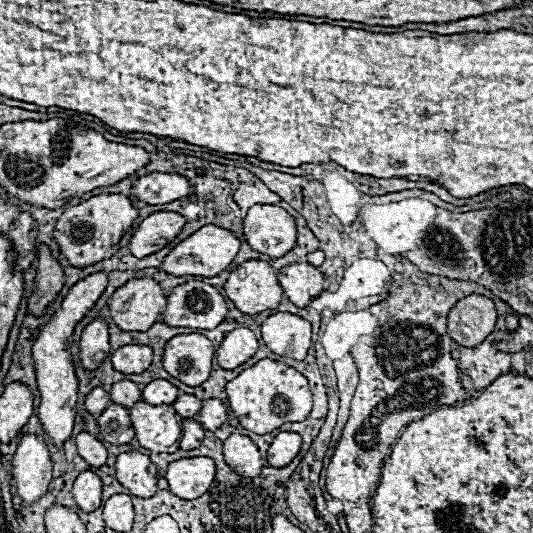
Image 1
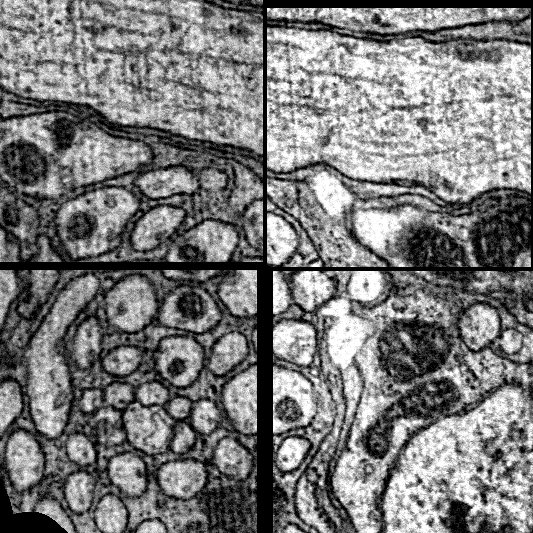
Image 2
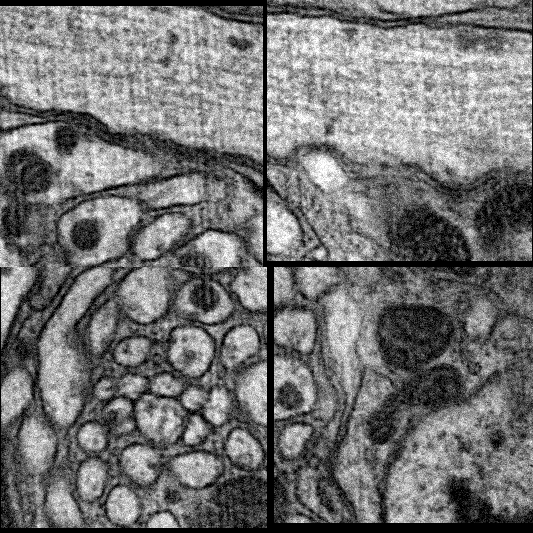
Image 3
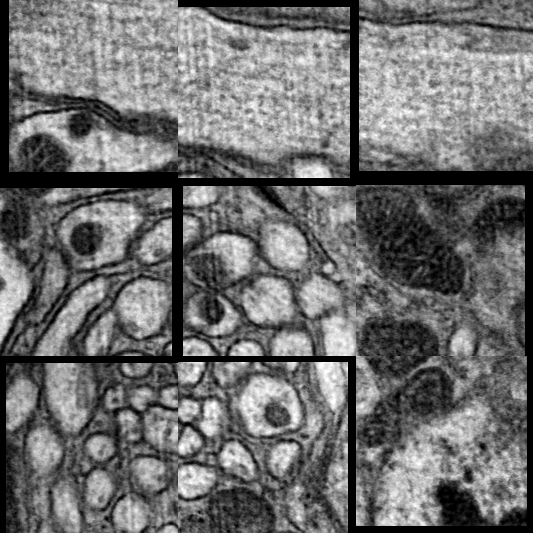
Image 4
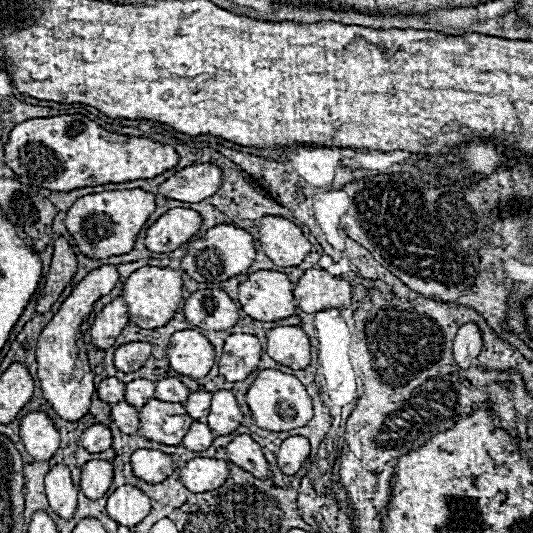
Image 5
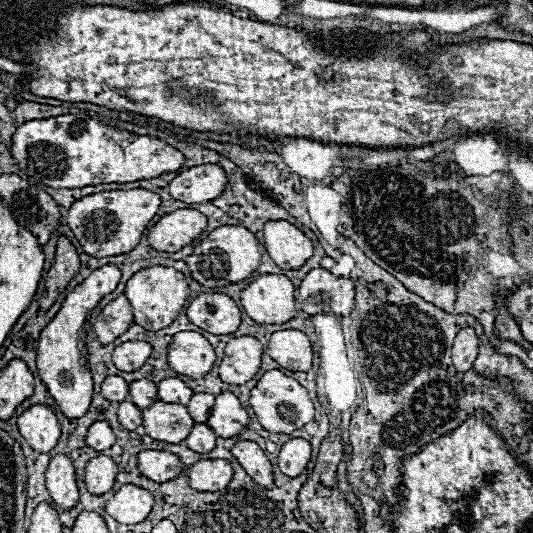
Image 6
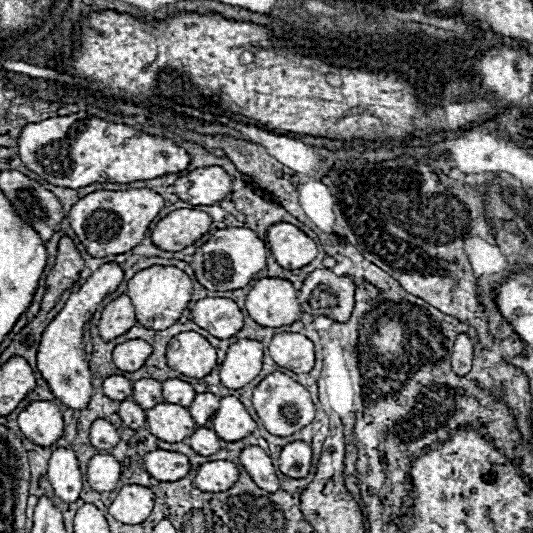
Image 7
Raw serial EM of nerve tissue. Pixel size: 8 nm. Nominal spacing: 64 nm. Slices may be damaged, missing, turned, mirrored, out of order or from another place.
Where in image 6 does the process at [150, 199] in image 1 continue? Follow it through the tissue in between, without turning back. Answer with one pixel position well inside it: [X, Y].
[200, 185]

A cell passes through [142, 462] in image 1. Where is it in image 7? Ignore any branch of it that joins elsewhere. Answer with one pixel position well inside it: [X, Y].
[164, 466]

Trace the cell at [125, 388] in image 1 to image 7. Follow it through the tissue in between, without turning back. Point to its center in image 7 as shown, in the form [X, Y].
[147, 393]

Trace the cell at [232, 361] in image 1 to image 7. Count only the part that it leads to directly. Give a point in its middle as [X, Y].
[244, 362]

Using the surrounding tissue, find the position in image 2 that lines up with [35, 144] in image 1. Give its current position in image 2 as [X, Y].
[31, 139]

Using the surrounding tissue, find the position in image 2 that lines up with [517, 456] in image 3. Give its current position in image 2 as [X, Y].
[516, 470]

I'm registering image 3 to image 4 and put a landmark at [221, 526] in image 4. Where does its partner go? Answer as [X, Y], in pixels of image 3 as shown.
[229, 515]

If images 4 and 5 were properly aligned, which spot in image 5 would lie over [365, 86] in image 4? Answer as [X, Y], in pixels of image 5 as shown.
[362, 94]

